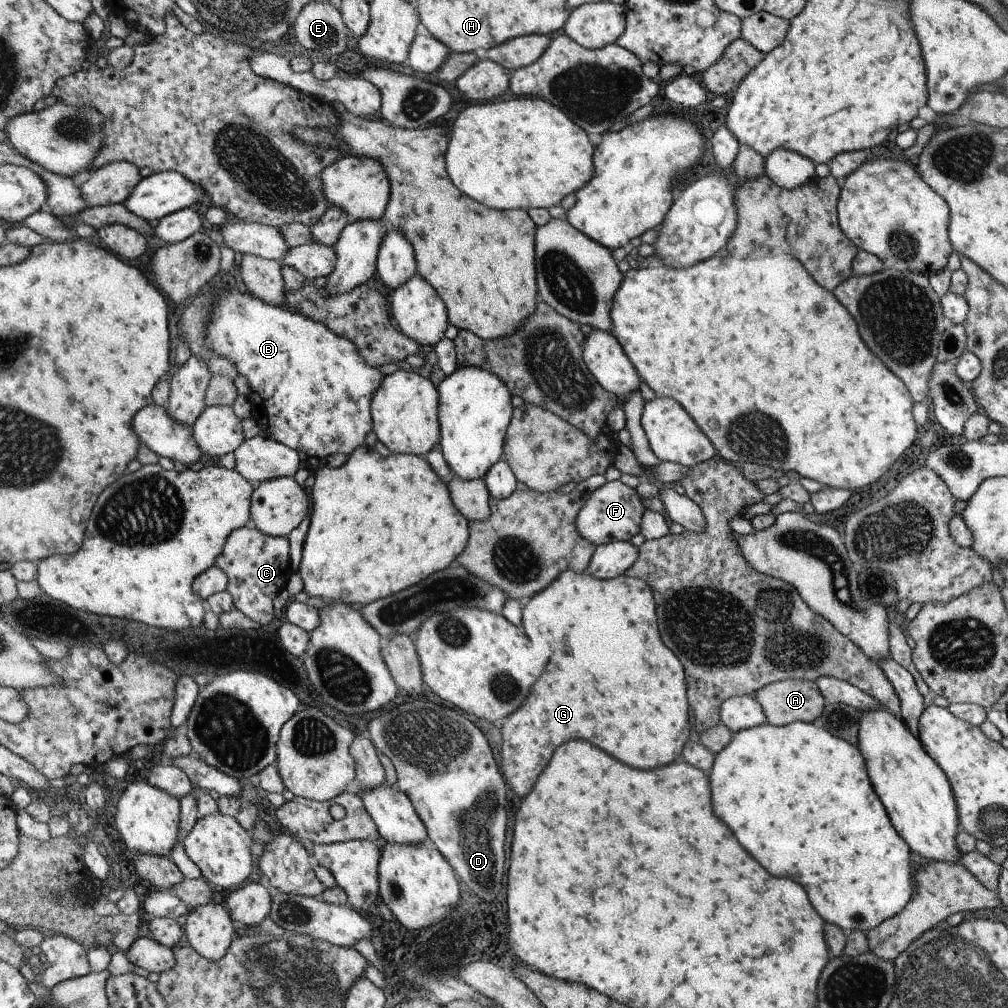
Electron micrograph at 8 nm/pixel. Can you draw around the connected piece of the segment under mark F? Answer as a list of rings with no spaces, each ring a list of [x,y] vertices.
[[[612,481],[586,496],[585,503],[574,521],[581,537],[598,546],[612,541],[629,541],[634,538],[640,533],[641,518],[646,510],[636,489],[628,487],[621,481]]]

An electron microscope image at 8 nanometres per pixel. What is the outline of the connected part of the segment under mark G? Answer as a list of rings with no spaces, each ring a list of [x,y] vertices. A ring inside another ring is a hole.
[[[564,569],[556,577],[556,580],[552,581],[544,590],[522,603],[522,626],[524,626],[528,638],[532,638],[532,642],[536,642],[536,644],[544,644],[544,646],[548,644],[550,650],[552,650],[552,646],[558,644],[558,648],[562,648],[562,658],[566,660],[564,666],[568,666],[568,670],[562,670],[562,668],[554,668],[552,670],[552,666],[546,668],[546,672],[532,686],[530,696],[526,698],[526,702],[516,712],[507,716],[506,722],[501,728],[503,744],[502,760],[499,765],[505,781],[508,786],[512,786],[512,790],[516,795],[525,797],[532,790],[540,773],[546,768],[546,764],[550,762],[550,756],[554,754],[554,748],[558,748],[562,744],[562,740],[568,740],[568,738],[584,738],[584,740],[592,742],[594,746],[602,748],[604,752],[608,752],[610,756],[614,756],[616,760],[624,762],[624,764],[628,764],[632,768],[640,768],[640,770],[652,770],[656,766],[666,766],[666,764],[674,762],[680,756],[680,752],[684,748],[684,742],[690,738],[690,724],[688,724],[690,706],[688,706],[688,695],[686,694],[686,690],[688,690],[686,688],[686,676],[684,676],[684,668],[678,662],[678,658],[660,640],[652,596],[653,592],[648,583],[645,583],[642,579],[629,577],[626,574],[613,579],[602,580],[586,571],[577,573],[572,569]]]

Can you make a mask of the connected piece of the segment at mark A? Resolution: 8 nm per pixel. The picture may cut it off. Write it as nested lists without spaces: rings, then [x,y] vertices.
[[[786,679],[773,682],[758,689],[753,696],[760,703],[767,722],[777,727],[796,721],[815,724],[826,706],[825,698],[818,685],[814,681],[804,679]]]

